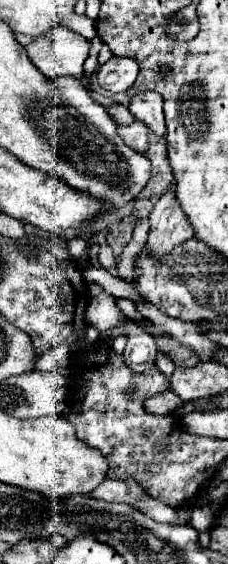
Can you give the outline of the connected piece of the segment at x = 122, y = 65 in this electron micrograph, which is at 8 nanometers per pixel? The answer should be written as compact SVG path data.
M112 57L106 65L100 65L96 81L102 89L112 93L124 93L136 81L138 63L130 57Z

